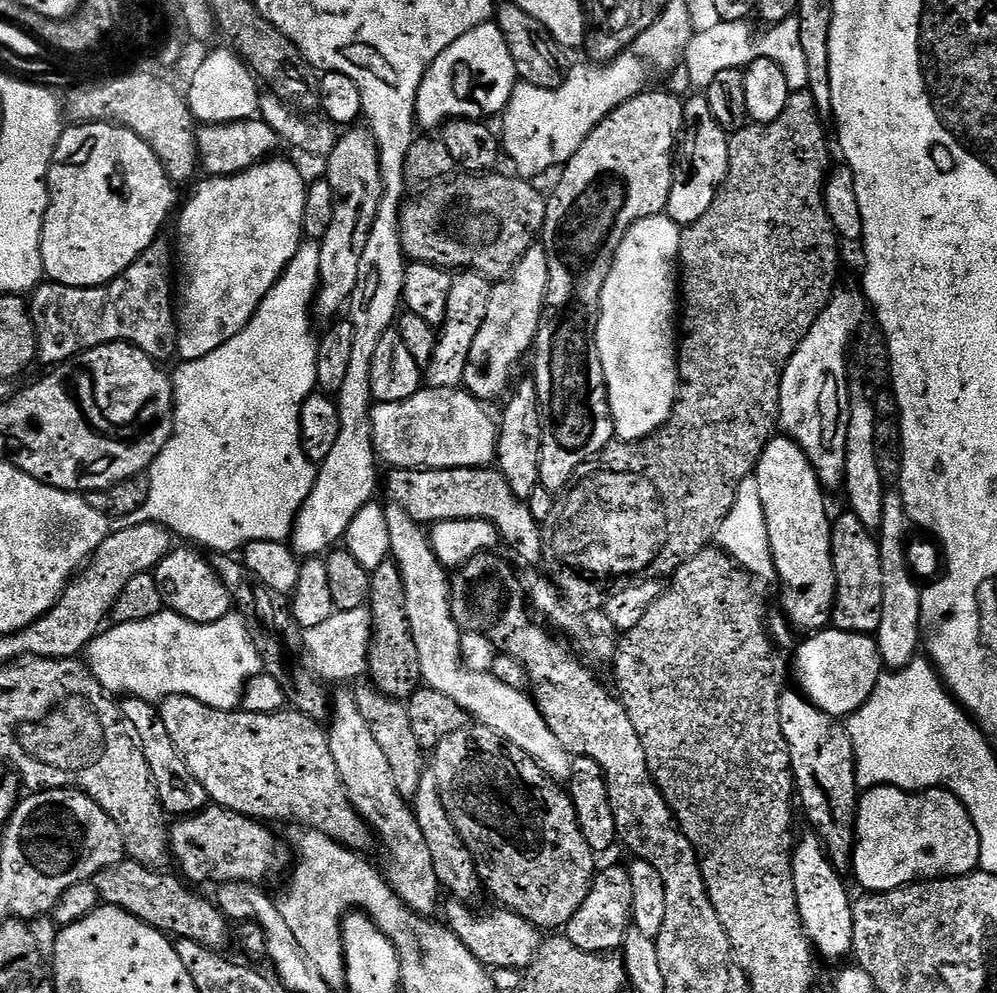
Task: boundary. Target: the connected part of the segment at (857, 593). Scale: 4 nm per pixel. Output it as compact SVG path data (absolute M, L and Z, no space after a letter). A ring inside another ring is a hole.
M851 510L835 517L832 525L832 561L836 567L835 627L842 632L879 632L884 602L880 545L873 529L867 528Z

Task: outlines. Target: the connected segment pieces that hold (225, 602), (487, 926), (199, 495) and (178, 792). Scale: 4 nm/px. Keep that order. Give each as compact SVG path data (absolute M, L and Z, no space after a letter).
M188 546L180 547L173 550L166 558L162 558L162 562L154 573L158 582L158 590L162 590L165 609L169 612L177 612L182 618L195 624L218 622L223 616L233 611L232 593L228 591L211 563L199 556L201 555L199 551Z
M452 902L448 908L447 927L482 962L485 968L495 970L497 968L511 968L513 970L527 970L536 960L542 947L541 929L535 928L526 918L522 918L517 912L499 910L489 916L479 916L471 912L469 905L464 902Z
M316 242L301 243L300 248L294 254L294 258L289 262L288 268L280 275L276 285L266 294L266 298L258 306L256 313L250 318L250 322L230 342L218 346L206 358L197 360L183 361L177 372L171 373L172 387L176 394L176 425L172 431L170 442L158 454L158 458L152 463L146 475L148 478L148 497L144 505L137 510L131 517L134 524L160 524L167 528L169 532L180 536L181 541L191 542L201 549L213 548L211 551L216 554L236 554L239 553L247 544L253 542L281 542L287 541L292 535L292 526L296 523L296 516L308 500L312 488L316 485L317 465L307 454L304 453L302 438L300 437L300 415L302 406L308 396L317 391L318 385L318 354L320 346L318 336L312 333L312 320L314 321L313 304L316 293L320 287L320 245Z
M125 699L120 704L122 714L138 730L138 740L142 754L146 754L146 762L150 766L150 774L156 783L158 798L162 802L165 813L172 818L195 816L209 807L210 801L206 790L202 790L202 782L190 774L190 766L182 758L182 754L174 746L174 738L170 738L170 730L166 730L166 722L162 722L160 709L151 700Z

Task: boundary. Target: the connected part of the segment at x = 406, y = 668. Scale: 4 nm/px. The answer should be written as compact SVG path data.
M389 558L384 560L380 566L371 571L372 574L372 589L370 590L370 611L372 614L372 650L368 658L368 672L370 677L372 676L371 683L378 689L383 696L389 696L391 700L399 700L401 702L407 702L416 689L421 687L422 677L420 674L420 663L418 662L418 646L414 646L414 638L412 637L412 631L410 630L410 622L408 621L408 615L406 614L406 586L402 580L402 574L400 568L396 565L395 560Z

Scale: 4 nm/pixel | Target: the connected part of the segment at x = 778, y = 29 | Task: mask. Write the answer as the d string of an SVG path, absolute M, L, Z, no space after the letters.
M799 17L784 19L773 24L759 36L749 21L721 21L713 29L697 32L693 35L689 46L684 52L683 67L688 70L691 87L698 92L707 88L717 75L730 69L747 69L759 59L770 59L781 67L791 93L805 91L809 82L806 65L806 54L803 53L801 40L801 24Z

